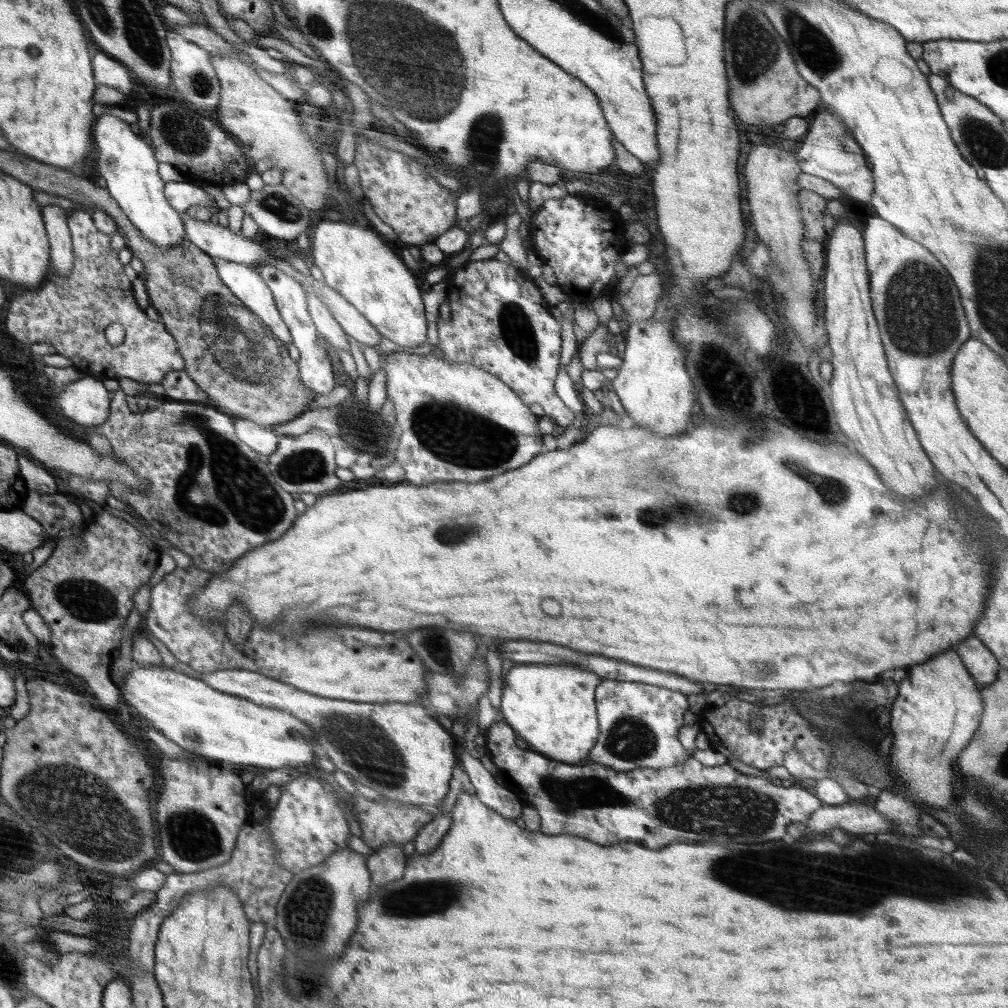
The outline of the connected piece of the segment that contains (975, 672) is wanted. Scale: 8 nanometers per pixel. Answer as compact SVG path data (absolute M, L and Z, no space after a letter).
M974 633L963 638L954 649L960 655L964 670L976 681L979 689L996 681L1000 670L997 658Z

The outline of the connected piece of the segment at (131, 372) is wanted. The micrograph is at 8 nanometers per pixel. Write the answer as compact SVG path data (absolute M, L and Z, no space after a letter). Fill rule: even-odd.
M76 211L72 216L70 216L70 218L69 216L66 218L69 231L71 232L72 249L74 252L74 265L71 273L65 277L56 273L56 270L53 270L53 273L48 275L48 282L45 282L36 289L20 291L17 293L16 297L14 297L13 300L10 300L10 308L8 308L8 316L6 318L6 327L8 327L8 332L14 336L16 340L20 340L25 344L36 344L36 342L47 342L48 344L52 344L52 346L56 348L56 353L73 359L73 367L77 368L80 372L83 372L85 376L101 378L101 380L110 378L110 380L117 381L123 376L126 376L126 378L131 378L140 383L144 382L144 384L161 384L168 373L171 373L173 370L182 370L182 368L184 368L184 362L182 362L183 355L180 354L179 346L176 346L177 342L174 342L174 336L166 332L167 328L164 327L164 324L148 320L146 314L144 314L144 312L138 308L138 304L134 302L134 298L132 298L132 288L130 288L132 284L130 284L130 280L126 278L126 274L124 274L124 270L122 270L122 264L118 262L118 254L110 248L110 238L108 238L108 234L104 234L95 226L95 224L92 224L93 217L94 216L88 214L88 212ZM114 323L122 325L122 328L126 331L124 341L118 346L110 345L104 337L106 328L110 326L110 324Z

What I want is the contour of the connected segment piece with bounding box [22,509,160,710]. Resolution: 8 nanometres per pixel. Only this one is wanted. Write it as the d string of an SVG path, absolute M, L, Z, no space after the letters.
M100 511L100 515L86 522L83 532L79 536L62 538L56 541L56 547L44 564L36 568L22 586L29 598L30 608L34 609L47 626L50 627L50 644L55 651L56 659L71 673L82 677L88 683L94 696L102 706L115 710L119 705L120 690L110 682L110 664L114 661L110 652L120 646L122 638L122 624L126 622L132 606L134 594L144 586L156 564L158 564L158 550L152 540L140 534L133 525L110 515L108 511Z

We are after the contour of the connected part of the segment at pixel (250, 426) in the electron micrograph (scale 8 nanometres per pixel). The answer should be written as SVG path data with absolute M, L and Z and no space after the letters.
M239 417L234 421L235 434L243 444L251 446L258 454L266 456L270 456L276 450L280 437L272 428Z

